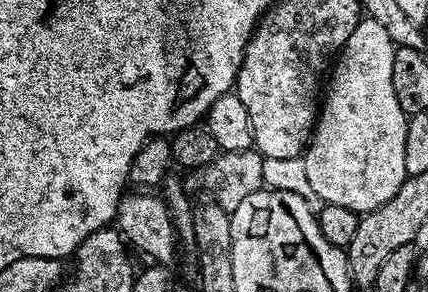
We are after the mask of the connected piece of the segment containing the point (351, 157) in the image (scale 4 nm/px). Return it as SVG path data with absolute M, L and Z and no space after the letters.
M364 17L354 33L350 33L346 45L340 50L331 68L316 125L302 156L308 191L316 194L321 204L342 205L357 213L376 211L386 205L386 201L390 201L394 193L398 193L398 189L409 176L406 169L409 116L404 114L402 105L398 105L398 97L394 97L396 48L385 26L372 18Z

